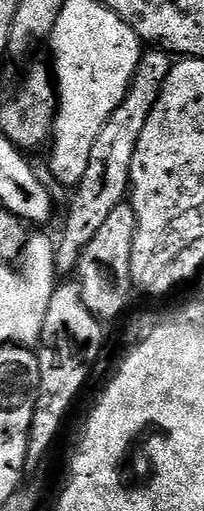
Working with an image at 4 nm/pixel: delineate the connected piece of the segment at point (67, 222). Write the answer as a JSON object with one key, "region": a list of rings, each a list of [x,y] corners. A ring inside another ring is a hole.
{"region":[[[158,48],[148,51],[141,57],[139,68],[132,77],[131,88],[128,89],[122,104],[114,110],[110,120],[94,140],[94,148],[90,150],[90,164],[86,166],[86,176],[74,187],[76,194],[68,206],[68,215],[64,218],[64,231],[58,237],[56,248],[56,265],[61,271],[77,269],[80,257],[87,245],[98,236],[98,230],[105,226],[110,212],[114,208],[125,205],[130,194],[132,177],[130,168],[134,164],[134,148],[138,148],[138,139],[146,126],[146,120],[153,110],[160,95],[166,76],[172,67],[171,57]]]}

